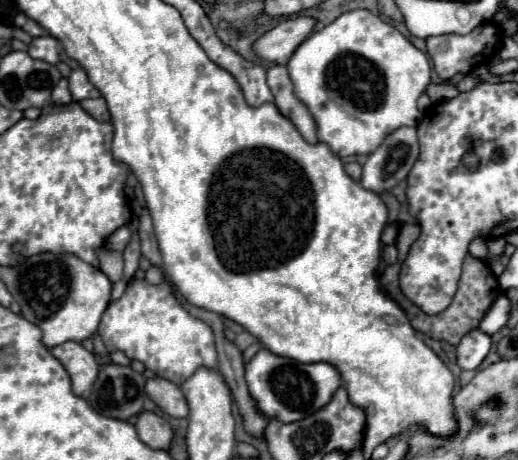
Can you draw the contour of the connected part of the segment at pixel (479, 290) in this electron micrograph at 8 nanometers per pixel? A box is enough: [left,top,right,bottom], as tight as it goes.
[382,223,500,345]

